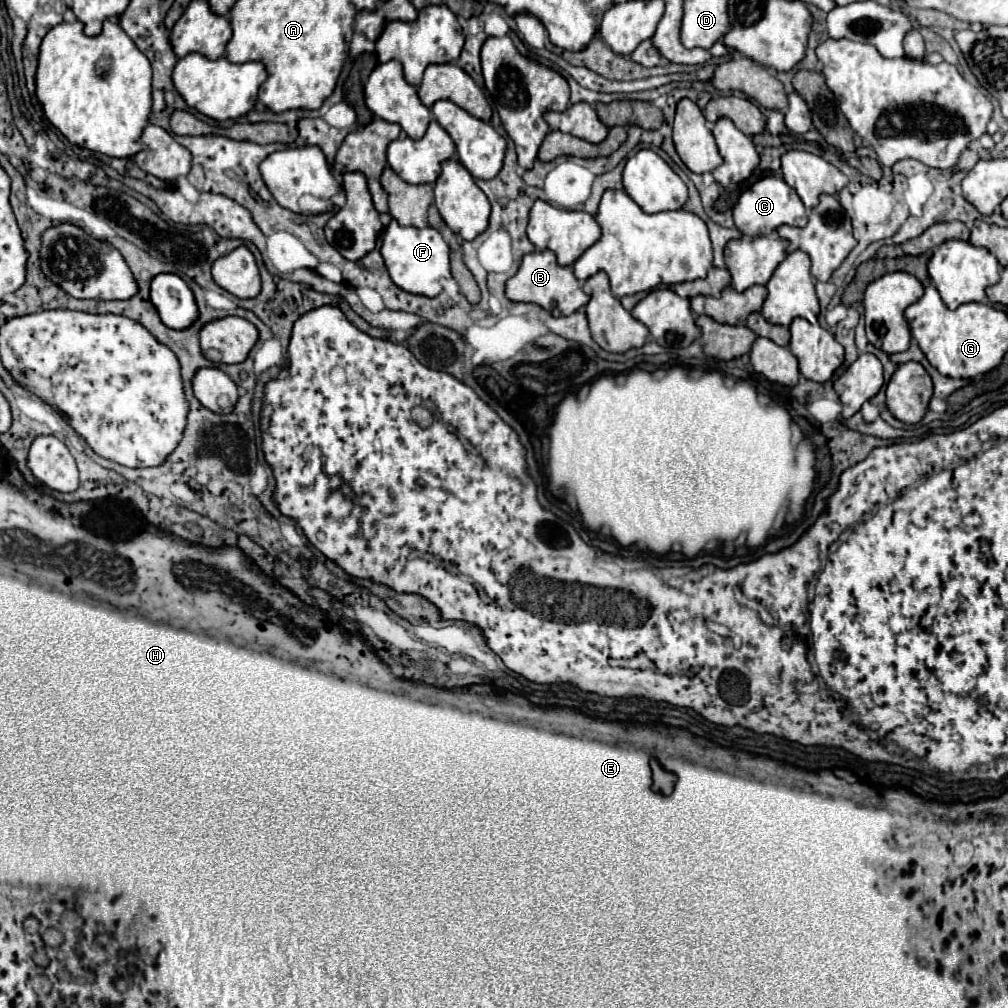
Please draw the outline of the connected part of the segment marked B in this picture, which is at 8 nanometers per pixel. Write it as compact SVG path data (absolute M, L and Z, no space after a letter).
M549 250L531 252L523 256L523 262L519 266L519 272L507 280L505 296L513 302L533 302L551 312L553 316L565 316L573 314L581 306L589 302L589 296L581 290L581 284L577 282L571 266L559 266L557 258Z

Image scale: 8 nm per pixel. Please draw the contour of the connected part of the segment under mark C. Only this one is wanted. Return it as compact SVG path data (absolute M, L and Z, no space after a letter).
M765 176L741 194L737 206L733 208L733 220L735 220L735 226L751 238L759 236L759 234L769 236L781 224L805 226L807 224L807 208L801 204L801 198L797 196L797 192L793 192L793 188L789 188L789 184L785 184L783 178Z

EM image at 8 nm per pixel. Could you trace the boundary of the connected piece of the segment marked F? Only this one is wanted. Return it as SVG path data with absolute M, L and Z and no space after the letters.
M391 220L383 232L381 256L385 260L391 280L399 288L403 288L405 292L411 292L411 294L421 294L421 296L433 298L443 290L441 280L451 278L449 246L443 240L443 236L431 226L419 230L413 226L399 226L395 220Z

